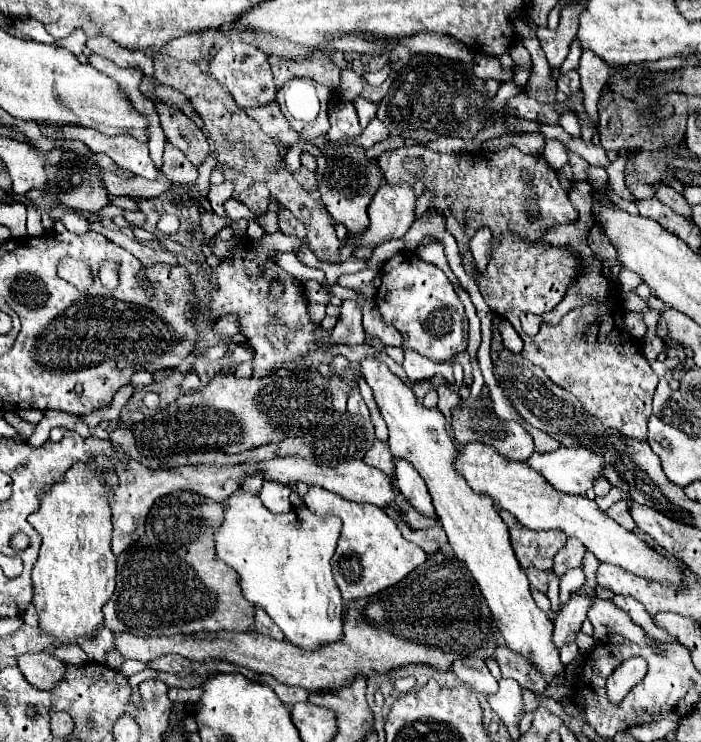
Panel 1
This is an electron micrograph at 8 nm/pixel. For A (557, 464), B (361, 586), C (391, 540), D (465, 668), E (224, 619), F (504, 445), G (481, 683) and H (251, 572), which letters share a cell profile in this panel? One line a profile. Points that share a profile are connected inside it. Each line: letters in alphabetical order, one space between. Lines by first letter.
A
B C
D G
E
F
H

